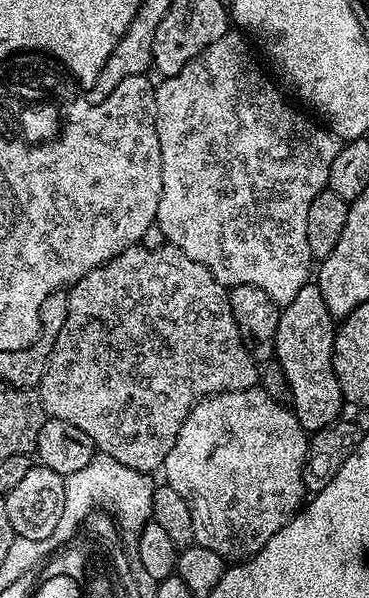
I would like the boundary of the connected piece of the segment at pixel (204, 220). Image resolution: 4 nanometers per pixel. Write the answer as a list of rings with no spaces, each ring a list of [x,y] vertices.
[[[228,33],[220,37],[220,41],[212,41],[204,53],[200,53],[180,73],[165,76],[163,84],[154,89],[156,97],[156,133],[160,137],[160,161],[162,162],[162,192],[158,206],[157,227],[164,233],[167,244],[192,257],[192,261],[200,261],[227,289],[236,285],[256,285],[256,289],[264,289],[268,297],[279,305],[285,305],[304,289],[304,285],[312,279],[312,256],[308,249],[308,205],[316,201],[322,191],[327,190],[330,182],[330,166],[336,161],[336,153],[340,140],[325,126],[319,125],[309,114],[301,115],[284,96],[278,87],[258,68],[250,47],[246,44],[247,36],[242,33]]]

